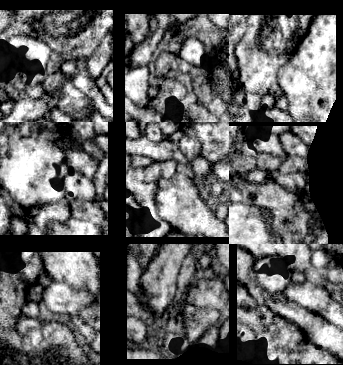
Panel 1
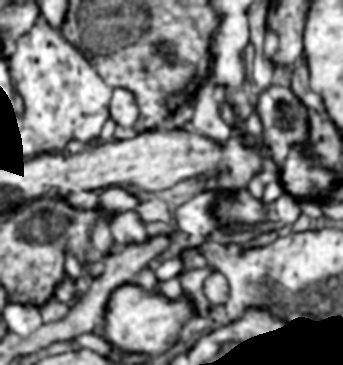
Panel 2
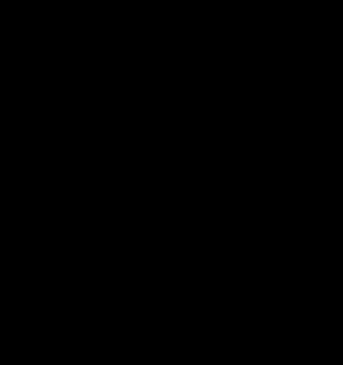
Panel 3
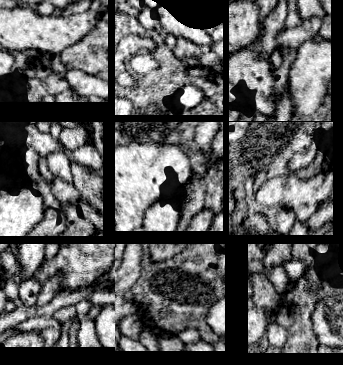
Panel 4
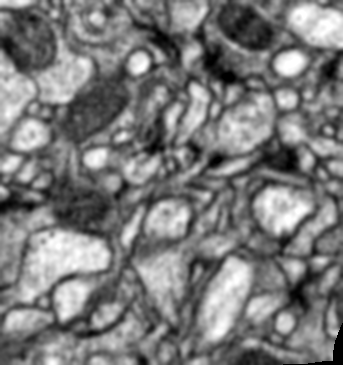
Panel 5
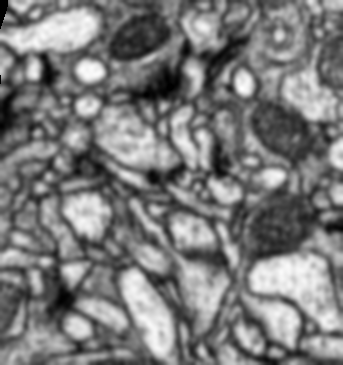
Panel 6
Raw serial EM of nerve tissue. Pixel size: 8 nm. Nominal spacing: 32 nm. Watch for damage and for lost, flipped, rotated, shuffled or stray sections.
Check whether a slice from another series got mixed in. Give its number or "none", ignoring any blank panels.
2

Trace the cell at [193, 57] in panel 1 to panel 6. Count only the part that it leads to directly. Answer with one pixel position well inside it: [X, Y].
[244, 81]

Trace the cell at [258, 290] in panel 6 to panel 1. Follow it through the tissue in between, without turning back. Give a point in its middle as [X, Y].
[241, 232]

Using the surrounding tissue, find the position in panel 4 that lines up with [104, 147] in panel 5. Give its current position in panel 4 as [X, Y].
[278, 177]

